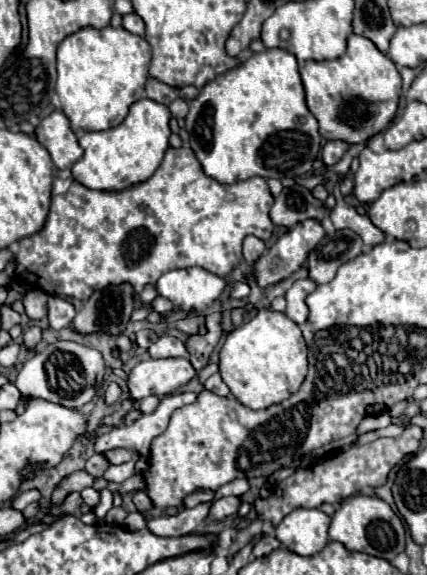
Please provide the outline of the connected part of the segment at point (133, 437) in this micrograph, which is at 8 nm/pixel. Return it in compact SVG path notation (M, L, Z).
M172 393L164 395L158 409L150 415L142 415L132 425L118 425L104 433L96 441L96 451L108 451L116 447L138 451L142 457L150 455L150 443L168 427L170 415L188 403L196 401L196 393Z

